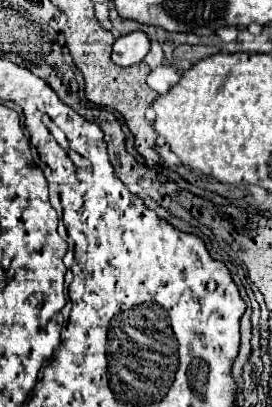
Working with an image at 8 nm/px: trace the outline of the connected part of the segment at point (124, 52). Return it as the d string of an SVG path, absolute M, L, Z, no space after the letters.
M137 30L115 40L111 58L117 66L133 66L141 62L147 52L149 52L149 38L145 36L145 32Z

